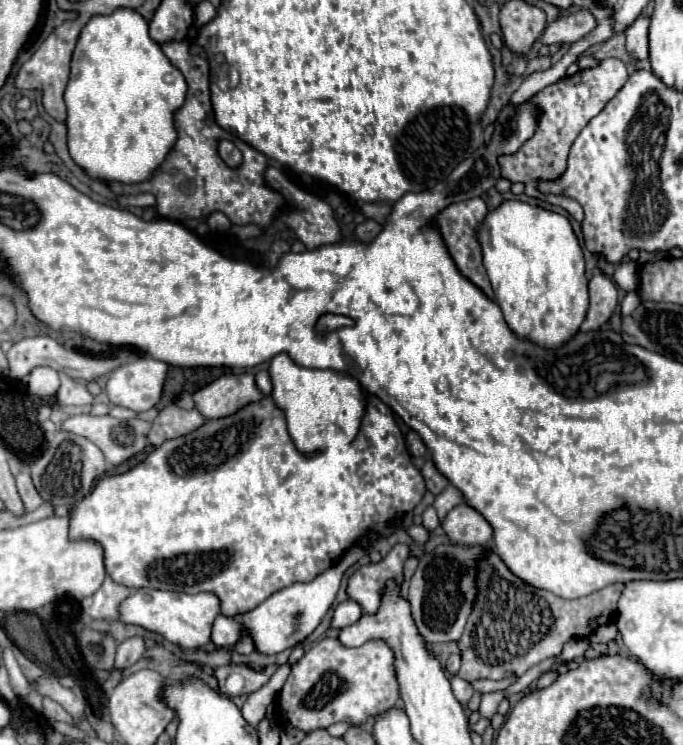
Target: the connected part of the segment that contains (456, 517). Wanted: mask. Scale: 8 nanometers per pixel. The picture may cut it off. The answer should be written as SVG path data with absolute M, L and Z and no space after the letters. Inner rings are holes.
M460 504L450 510L442 522L442 528L454 544L488 544L494 536L494 530L486 518L482 518L482 514L468 504Z

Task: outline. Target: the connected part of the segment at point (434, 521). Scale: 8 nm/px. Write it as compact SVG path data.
M428 506L428 508L424 510L422 520L424 520L424 522L422 522L422 524L424 524L424 528L426 528L426 530L430 530L430 532L440 524L440 520L438 520L438 516L436 516L436 510L434 510L432 506Z

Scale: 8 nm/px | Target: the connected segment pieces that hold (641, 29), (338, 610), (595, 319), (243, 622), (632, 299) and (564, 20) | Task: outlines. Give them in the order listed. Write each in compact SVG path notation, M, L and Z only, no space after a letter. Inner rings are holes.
M642 12L626 30L626 48L632 58L646 60L648 58L648 26L650 26L650 16Z
M344 600L344 602L340 602L340 604L334 608L330 628L342 630L342 628L354 624L360 616L362 616L362 608L360 608L354 600Z
M602 274L592 276L592 280L590 280L590 308L588 308L588 316L580 330L582 332L598 330L602 324L606 324L618 304L616 298L618 298L616 284L610 278L606 278Z
M360 548L350 550L336 566L318 574L318 578L314 578L310 582L298 582L298 584L292 584L288 588L282 588L250 612L236 614L236 616L220 614L214 622L214 628L212 628L212 642L218 648L232 648L244 636L248 636L254 642L256 652L260 652L264 656L280 654L284 650L290 650L290 648L298 646L306 636L310 636L316 630L316 626L320 624L320 620L324 618L324 614L328 612L328 608L332 606L332 602L336 598L336 592L340 588L340 580L342 580L344 570L348 566L352 566L362 554L364 552Z
M637 290L627 293L621 302L621 316L624 317L630 315L640 303L640 295Z
M582 8L582 10L574 10L570 14L564 14L562 18L554 20L544 30L540 40L544 44L572 44L572 42L578 42L584 36L588 36L594 28L596 28L594 16L586 8Z

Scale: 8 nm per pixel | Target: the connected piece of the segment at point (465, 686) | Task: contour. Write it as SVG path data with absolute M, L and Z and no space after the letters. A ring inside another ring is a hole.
M454 676L450 682L452 682L454 696L458 698L458 702L460 702L462 706L466 706L466 704L470 702L472 694L474 694L474 688L472 688L472 684L470 684L470 682L466 682L466 680L462 680L460 676Z

